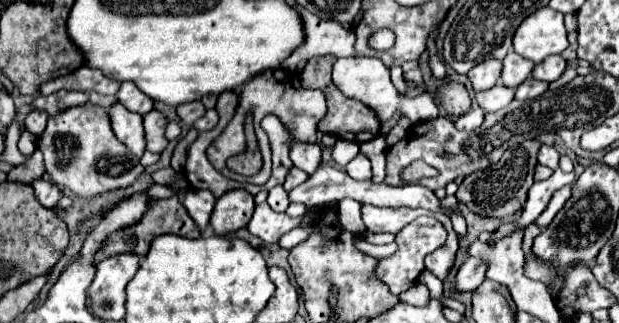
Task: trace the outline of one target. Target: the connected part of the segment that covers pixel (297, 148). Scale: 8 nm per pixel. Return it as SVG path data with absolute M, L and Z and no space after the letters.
M287 128L289 136L291 136L291 160L297 168L313 174L319 164L321 164L321 146L319 144L309 144L309 142L301 142L301 140L295 140L295 136L291 134L291 130Z

